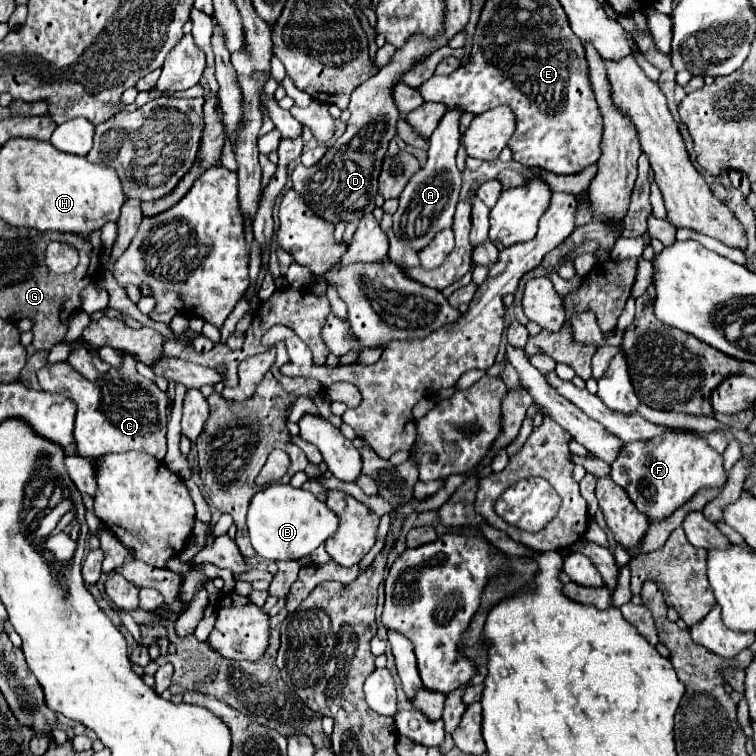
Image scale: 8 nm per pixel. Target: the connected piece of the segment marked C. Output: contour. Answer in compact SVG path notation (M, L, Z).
M131 355L123 357L121 367L113 367L113 375L103 375L95 383L81 377L67 363L45 365L37 371L37 379L43 391L61 393L77 405L73 441L79 457L143 451L157 461L163 461L167 453L167 395L153 381L137 373L135 359Z

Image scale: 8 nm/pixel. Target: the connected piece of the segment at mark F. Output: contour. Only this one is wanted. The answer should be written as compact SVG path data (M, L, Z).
M669 429L663 437L655 437L655 441L625 443L619 461L611 465L611 477L629 493L635 507L645 513L649 521L669 517L691 499L697 489L721 487L727 479L721 453L715 453L715 449L711 449L699 433L691 433L691 429Z

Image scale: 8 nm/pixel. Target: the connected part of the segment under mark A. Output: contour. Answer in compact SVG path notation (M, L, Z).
M447 109L439 127L431 135L427 165L417 175L411 177L411 181L407 183L407 187L399 197L399 209L393 215L393 231L395 237L403 239L405 245L415 247L415 251L425 249L441 229L453 227L453 215L461 191L461 171L455 165L455 153L461 139L459 131L461 115L463 115L461 109Z

